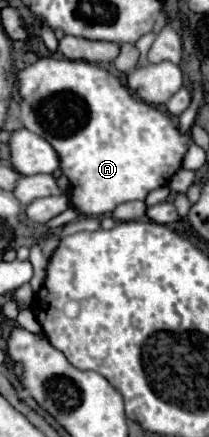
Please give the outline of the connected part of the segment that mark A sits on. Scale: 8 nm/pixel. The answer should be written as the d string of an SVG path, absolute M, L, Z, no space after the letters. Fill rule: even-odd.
M43 57L17 73L21 121L25 129L49 141L61 157L61 171L71 183L71 203L83 215L107 215L119 203L145 201L147 193L167 185L181 169L191 137L181 133L171 115L137 99L113 73L87 61Z

